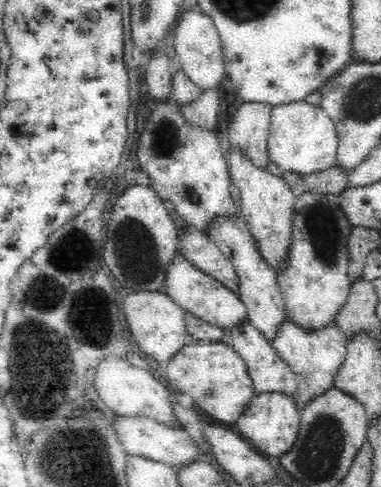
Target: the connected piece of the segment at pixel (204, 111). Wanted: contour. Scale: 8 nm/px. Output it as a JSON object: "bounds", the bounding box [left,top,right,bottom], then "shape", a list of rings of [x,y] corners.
{"bounds":[180,89,217,130],"shape":[[[217,89],[203,90],[201,98],[189,106],[180,107],[181,116],[194,128],[212,130],[217,124]]]}

